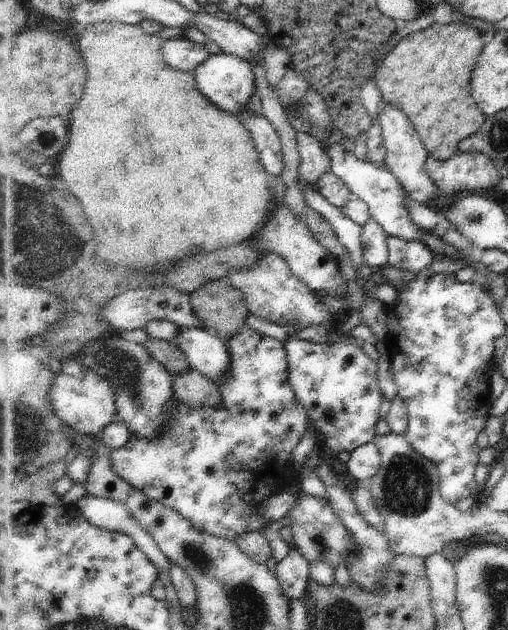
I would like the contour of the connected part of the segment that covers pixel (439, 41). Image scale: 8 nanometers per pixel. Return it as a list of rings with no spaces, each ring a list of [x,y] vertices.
[[[463,23],[449,25],[435,24],[423,31],[412,31],[388,54],[383,69],[376,77],[376,84],[381,92],[383,104],[395,105],[403,109],[417,127],[419,135],[430,148],[430,154],[437,159],[447,161],[457,153],[457,147],[463,139],[475,135],[487,115],[479,109],[471,95],[471,75],[483,47],[482,32],[475,27],[467,27]]]

